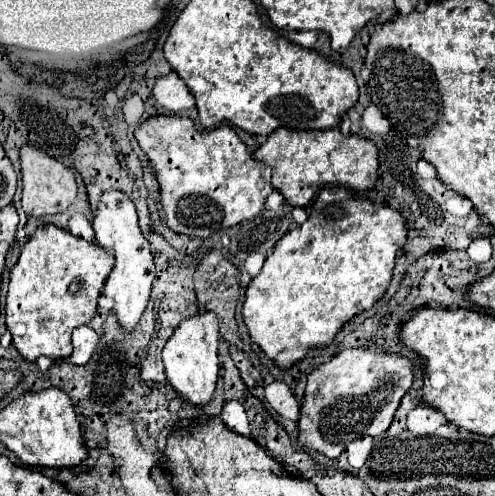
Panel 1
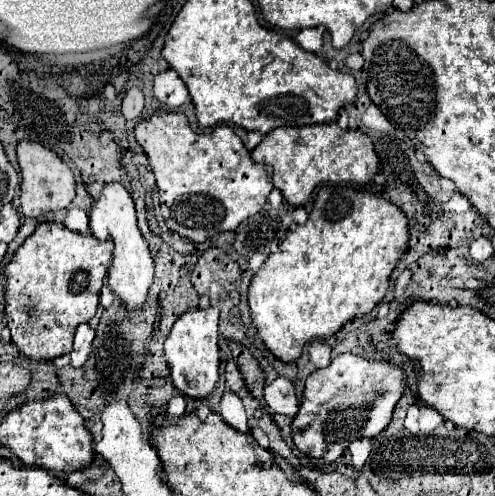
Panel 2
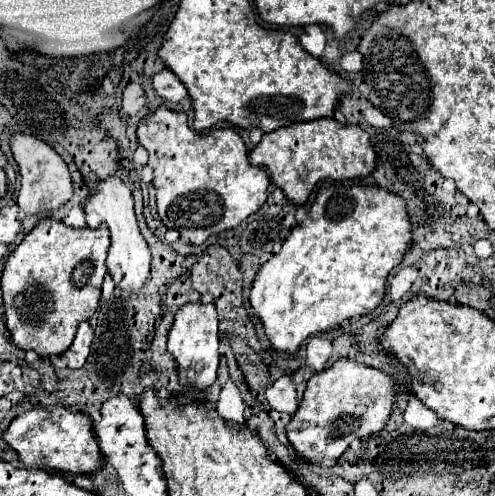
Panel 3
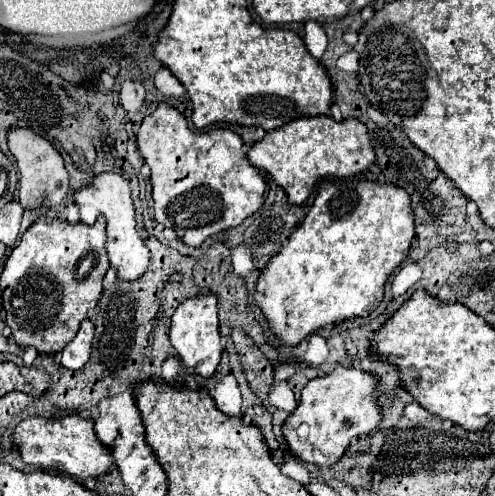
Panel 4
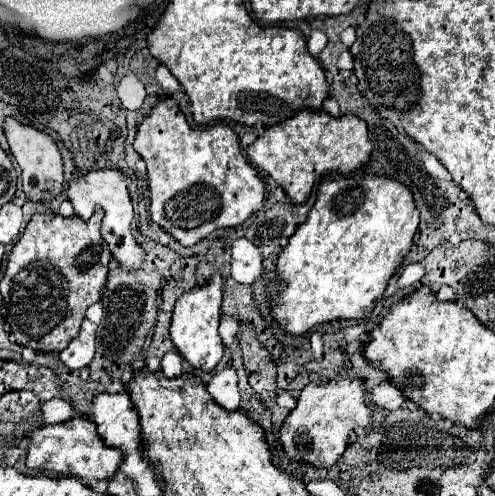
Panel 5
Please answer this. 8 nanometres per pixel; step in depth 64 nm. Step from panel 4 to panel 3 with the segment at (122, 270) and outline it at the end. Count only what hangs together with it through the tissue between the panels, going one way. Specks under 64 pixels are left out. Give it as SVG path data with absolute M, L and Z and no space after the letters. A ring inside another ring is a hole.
M120 178L102 180L96 192L86 198L84 216L86 216L88 228L98 228L102 222L106 222L110 230L110 248L108 248L106 266L116 286L120 286L122 290L132 290L132 292L140 290L150 276L150 248L138 230L130 188Z

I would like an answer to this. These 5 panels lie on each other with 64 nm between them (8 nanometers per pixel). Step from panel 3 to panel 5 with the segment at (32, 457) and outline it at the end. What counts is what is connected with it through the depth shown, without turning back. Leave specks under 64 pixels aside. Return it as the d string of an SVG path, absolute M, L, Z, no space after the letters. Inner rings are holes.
M72 418L62 424L40 426L30 430L26 436L32 440L32 444L28 446L26 464L30 468L50 470L62 476L76 476L84 480L110 480L118 472L120 460L124 456L120 454L120 450L106 446L96 432L96 424L86 418Z

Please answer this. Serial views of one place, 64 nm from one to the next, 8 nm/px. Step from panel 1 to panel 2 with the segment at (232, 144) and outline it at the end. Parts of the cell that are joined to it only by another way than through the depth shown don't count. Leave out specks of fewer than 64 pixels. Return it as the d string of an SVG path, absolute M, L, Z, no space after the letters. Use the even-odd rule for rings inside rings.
M158 110L146 120L140 120L136 124L136 140L144 148L150 168L156 176L156 186L158 186L158 198L160 198L160 212L166 222L166 226L172 232L178 232L180 236L192 240L192 242L204 242L216 232L224 230L234 230L242 220L248 216L258 214L264 204L268 194L272 192L272 182L268 176L268 170L264 164L256 164L250 158L250 152L246 150L244 142L240 136L234 134L230 126L218 126L210 134L196 134L184 112L164 112Z

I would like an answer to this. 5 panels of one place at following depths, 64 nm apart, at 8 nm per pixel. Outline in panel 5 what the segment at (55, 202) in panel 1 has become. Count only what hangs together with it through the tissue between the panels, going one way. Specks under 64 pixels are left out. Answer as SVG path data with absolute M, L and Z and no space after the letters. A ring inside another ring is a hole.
M8 116L4 120L4 134L8 138L10 152L20 166L22 188L24 188L26 198L36 200L36 202L50 202L50 200L58 198L60 194L64 194L66 188L64 188L62 158L60 158L60 150L58 150L56 142L52 140L52 136L48 136L46 132L42 132L34 126L26 126L12 116Z

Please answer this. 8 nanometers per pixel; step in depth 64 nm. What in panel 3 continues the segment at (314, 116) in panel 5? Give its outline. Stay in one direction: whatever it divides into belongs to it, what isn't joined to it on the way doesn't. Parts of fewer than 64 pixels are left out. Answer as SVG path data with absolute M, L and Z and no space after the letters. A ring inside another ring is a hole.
M334 118L290 124L264 134L260 144L248 154L248 160L254 166L266 168L274 184L298 206L306 204L312 188L320 180L364 178L376 168L376 152L370 144L370 136L358 124L338 124Z

